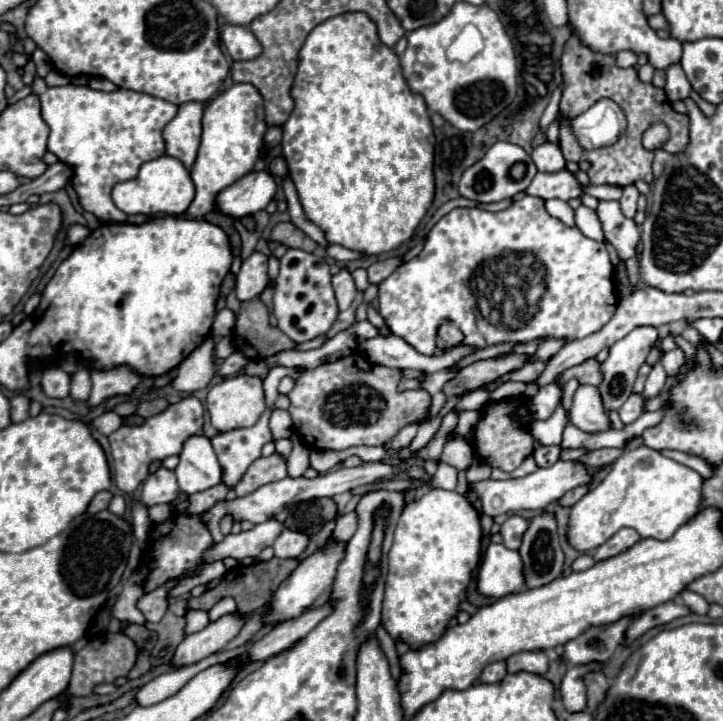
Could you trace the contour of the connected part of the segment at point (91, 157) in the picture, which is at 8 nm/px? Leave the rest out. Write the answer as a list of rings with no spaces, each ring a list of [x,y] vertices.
[[[34,77],[32,91],[42,103],[42,117],[50,127],[48,151],[58,155],[62,163],[74,167],[74,189],[84,211],[94,213],[106,223],[124,223],[122,213],[110,199],[116,183],[134,179],[142,163],[164,155],[164,125],[176,115],[178,107],[152,97],[148,93],[118,89],[114,93],[90,87],[48,87],[42,77]]]

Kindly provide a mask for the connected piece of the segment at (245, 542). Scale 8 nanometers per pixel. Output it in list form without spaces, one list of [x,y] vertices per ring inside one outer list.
[[[270,519],[266,523],[256,525],[250,531],[240,531],[238,535],[230,533],[220,543],[214,543],[212,547],[208,547],[202,555],[202,559],[204,559],[204,563],[214,563],[214,561],[222,561],[226,557],[232,557],[236,561],[242,561],[246,557],[256,557],[264,547],[268,547],[276,541],[276,535],[280,535],[282,529],[284,529],[284,525],[280,521]]]

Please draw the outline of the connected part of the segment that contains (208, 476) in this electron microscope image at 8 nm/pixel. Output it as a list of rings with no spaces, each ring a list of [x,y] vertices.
[[[204,435],[188,439],[174,473],[178,477],[180,491],[186,495],[216,487],[222,481],[222,469],[210,445],[210,439]]]

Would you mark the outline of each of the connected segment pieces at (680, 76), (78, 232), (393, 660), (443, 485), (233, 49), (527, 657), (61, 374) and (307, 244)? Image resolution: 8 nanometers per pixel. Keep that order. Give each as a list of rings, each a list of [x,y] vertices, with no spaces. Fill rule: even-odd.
[[[674,63],[666,69],[666,85],[664,91],[670,101],[682,101],[690,95],[692,87],[688,83],[688,77],[684,75],[684,69],[680,63]]]
[[[70,225],[68,231],[66,231],[64,243],[66,245],[78,245],[88,237],[88,233],[90,233],[90,229],[86,225]]]
[[[380,625],[380,627],[378,627],[378,631],[376,631],[376,641],[378,641],[378,645],[380,645],[382,653],[386,655],[388,663],[390,663],[392,677],[395,681],[398,681],[400,667],[398,667],[398,653],[396,653],[396,645],[394,645],[392,637],[390,637],[390,635],[384,631],[384,627],[382,627],[382,625]]]
[[[440,463],[438,471],[434,473],[434,479],[430,483],[440,489],[456,489],[456,467],[452,467],[448,463]]]
[[[226,23],[220,31],[220,37],[234,61],[250,61],[262,53],[260,41],[246,27]]]
[[[522,651],[512,655],[506,661],[508,673],[518,673],[518,671],[528,671],[536,675],[544,675],[548,669],[548,657],[544,651]]]
[[[46,367],[42,375],[42,389],[48,397],[66,397],[70,391],[68,373],[60,367]]]
[[[278,223],[272,229],[270,237],[272,237],[272,241],[278,241],[286,247],[296,247],[296,249],[304,249],[304,251],[316,249],[316,243],[306,233],[302,233],[294,223]]]

